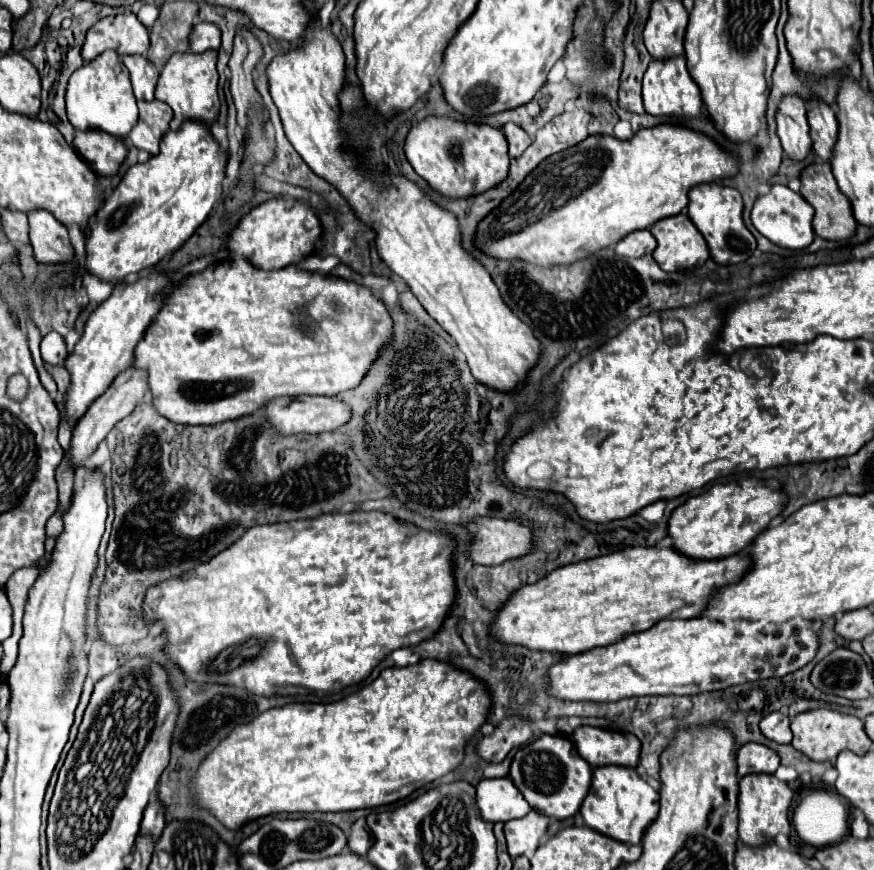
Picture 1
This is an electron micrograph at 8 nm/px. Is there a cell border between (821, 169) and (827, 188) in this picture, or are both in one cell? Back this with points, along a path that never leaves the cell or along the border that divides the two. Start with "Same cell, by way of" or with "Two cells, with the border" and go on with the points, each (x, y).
Same cell, by way of (825, 185)

